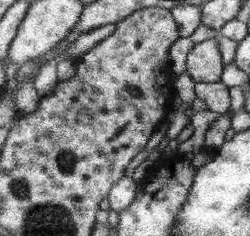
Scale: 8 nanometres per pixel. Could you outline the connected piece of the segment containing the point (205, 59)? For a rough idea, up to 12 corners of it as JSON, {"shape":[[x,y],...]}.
{"shape":[[216,39],[195,43],[186,72],[194,82],[221,82]]}

